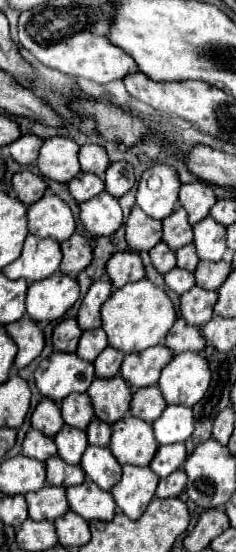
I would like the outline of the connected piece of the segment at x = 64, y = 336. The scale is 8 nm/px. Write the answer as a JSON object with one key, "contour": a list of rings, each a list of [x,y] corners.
{"contour":[[[63,319],[53,329],[53,347],[61,353],[71,353],[77,349],[81,337],[81,329],[75,319]]]}

